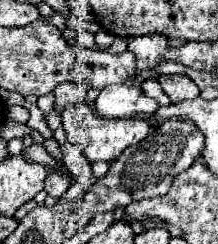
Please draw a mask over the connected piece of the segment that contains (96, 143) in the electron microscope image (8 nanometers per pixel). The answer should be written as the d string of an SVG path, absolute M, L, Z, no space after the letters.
M87 102L67 104L61 118L63 118L63 130L67 132L67 140L71 144L77 144L89 162L97 162L97 160L113 162L113 160L117 160L117 156L121 156L121 152L127 146L139 144L149 134L149 124L143 118L107 120L107 118L97 116L95 108Z

